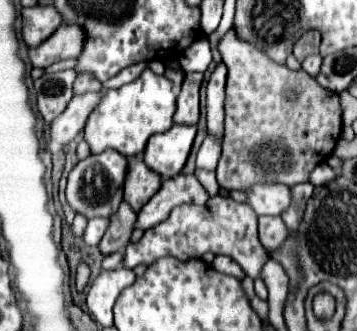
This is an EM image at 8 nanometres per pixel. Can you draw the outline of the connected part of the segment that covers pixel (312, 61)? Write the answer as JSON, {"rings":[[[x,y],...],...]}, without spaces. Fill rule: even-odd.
{"rings":[[[317,55],[308,56],[301,64],[301,67],[307,74],[311,74],[311,76],[317,76],[317,72],[321,70],[322,65],[322,57]]]}

